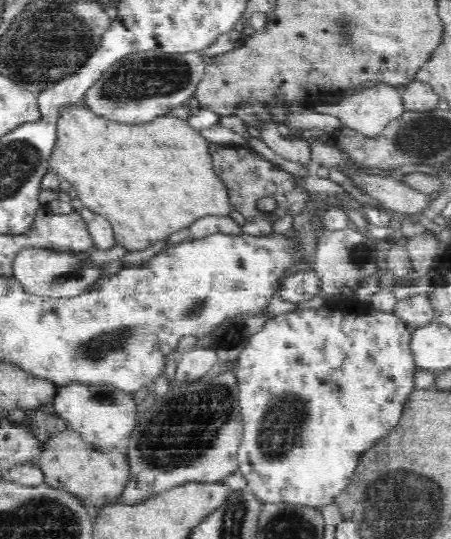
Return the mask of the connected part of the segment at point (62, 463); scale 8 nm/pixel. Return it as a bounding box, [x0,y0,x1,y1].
[36,430,130,508]

